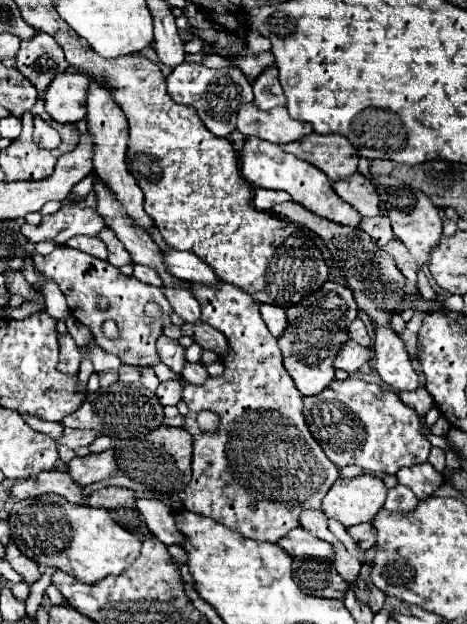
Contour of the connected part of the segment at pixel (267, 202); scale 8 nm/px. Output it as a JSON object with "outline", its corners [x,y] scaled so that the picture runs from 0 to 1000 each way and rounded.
{"outline":[[[548,303],[544,306],[544,319],[540,329],[552,338],[574,338],[578,332],[587,332],[591,325],[608,325],[617,322],[621,313],[612,313],[612,306],[578,306],[578,303]]]}

